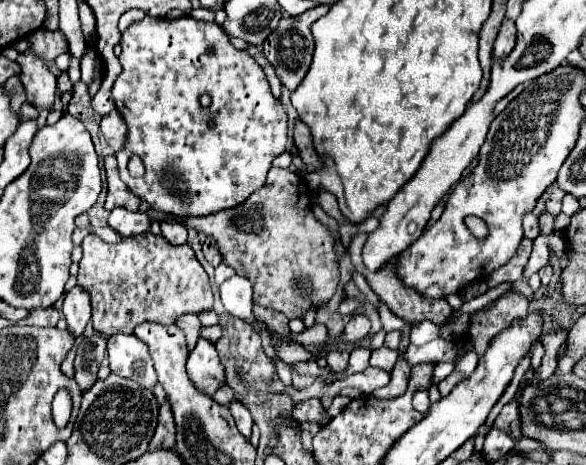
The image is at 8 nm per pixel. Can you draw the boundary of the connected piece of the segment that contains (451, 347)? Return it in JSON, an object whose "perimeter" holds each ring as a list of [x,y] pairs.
{"perimeter":[[[437,338],[437,340],[427,342],[421,348],[411,344],[407,348],[405,356],[407,356],[407,362],[411,366],[415,366],[415,364],[421,364],[421,362],[435,362],[435,364],[437,362],[449,362],[449,360],[453,360],[457,356],[457,352],[459,352],[457,342],[447,342],[447,340]]]}

